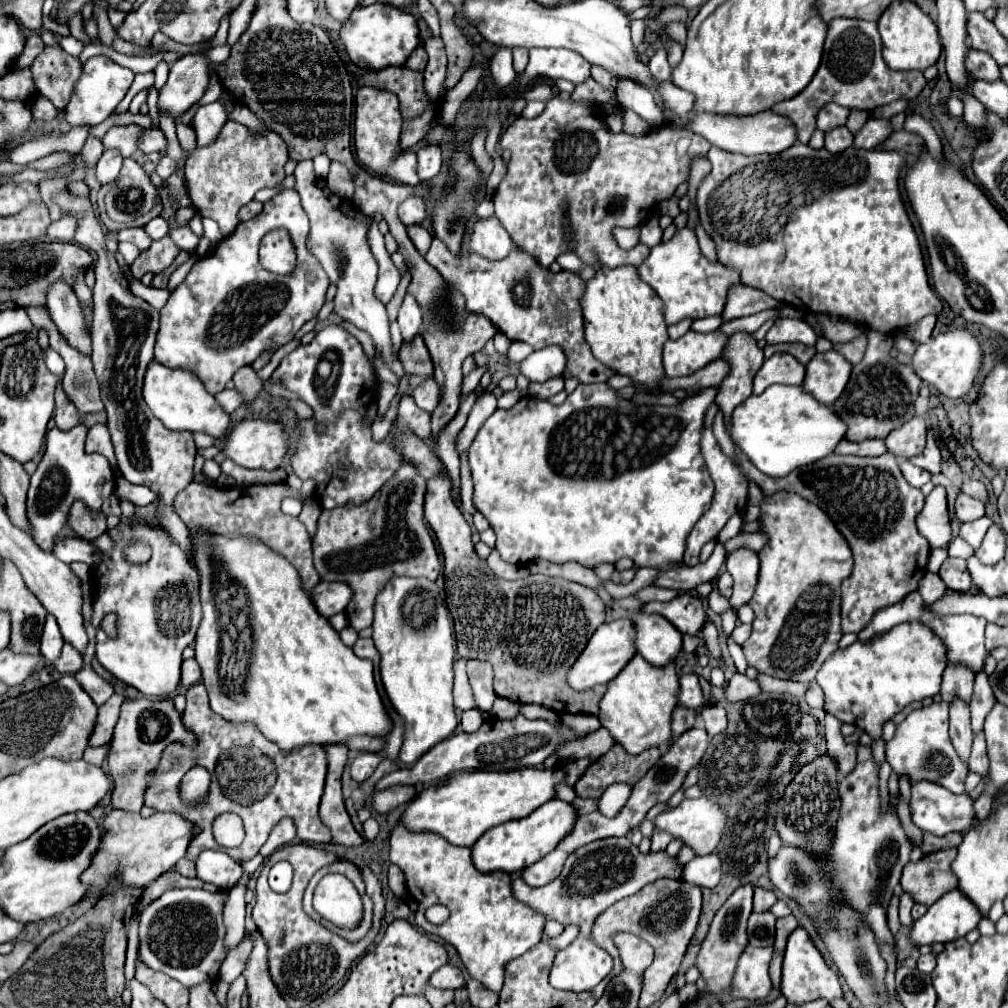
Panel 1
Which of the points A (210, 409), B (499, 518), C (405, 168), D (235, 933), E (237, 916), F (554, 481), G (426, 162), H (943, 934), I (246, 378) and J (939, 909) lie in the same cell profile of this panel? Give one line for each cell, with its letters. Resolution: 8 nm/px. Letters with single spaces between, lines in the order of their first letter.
A
B F
C
D E
G
H J
I

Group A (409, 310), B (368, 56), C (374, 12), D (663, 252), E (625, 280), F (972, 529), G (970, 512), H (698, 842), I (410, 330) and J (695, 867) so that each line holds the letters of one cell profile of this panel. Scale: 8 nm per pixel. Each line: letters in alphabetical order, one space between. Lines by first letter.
A I
B C
D
E
F
G
H
J

